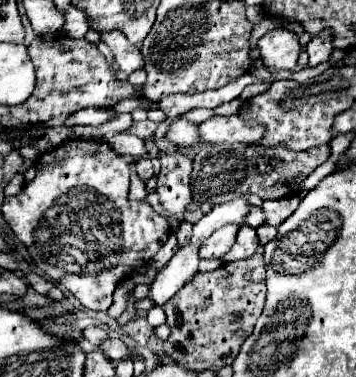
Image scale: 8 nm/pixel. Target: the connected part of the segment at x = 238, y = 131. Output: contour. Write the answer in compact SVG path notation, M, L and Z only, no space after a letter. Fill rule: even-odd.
M215 115L213 119L203 121L199 125L199 137L213 145L233 143L233 141L251 145L263 139L263 127L259 127L259 123L243 123L239 115L231 115L231 117Z

